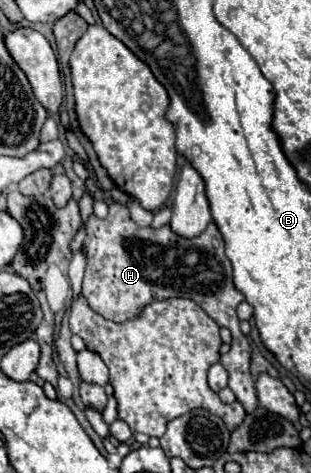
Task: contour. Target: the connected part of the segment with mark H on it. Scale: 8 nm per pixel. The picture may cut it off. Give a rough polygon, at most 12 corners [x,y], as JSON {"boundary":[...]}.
{"boundary":[[127,205],[91,215],[83,297],[109,321],[155,299],[199,303],[233,335],[221,355],[257,407],[223,237],[139,227]]}

